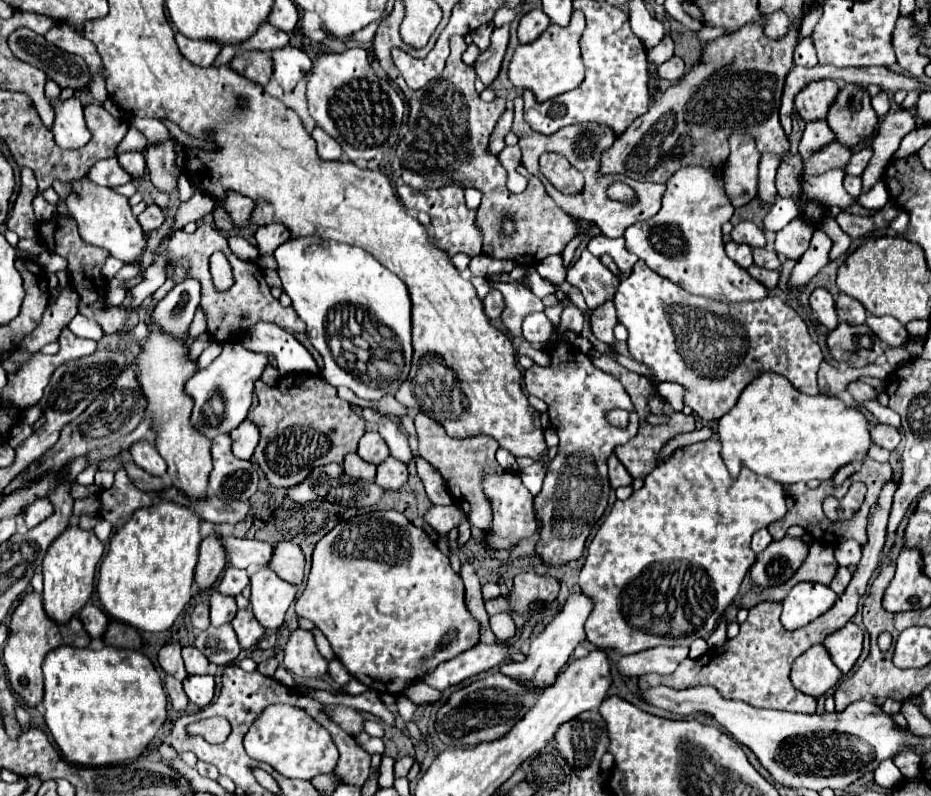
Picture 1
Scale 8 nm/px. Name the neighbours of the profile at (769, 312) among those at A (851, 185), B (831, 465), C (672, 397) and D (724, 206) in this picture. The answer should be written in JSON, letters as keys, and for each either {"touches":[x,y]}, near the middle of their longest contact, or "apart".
{"A":"apart","B":{"touches":[760,376]},"C":{"touches":[675,382]},"D":{"touches":[696,294]}}

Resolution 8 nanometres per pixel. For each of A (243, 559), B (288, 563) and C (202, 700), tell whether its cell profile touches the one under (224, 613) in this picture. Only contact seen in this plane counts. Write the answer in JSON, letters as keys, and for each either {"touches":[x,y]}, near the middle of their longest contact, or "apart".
{"A":"apart","B":"apart","C":"apart"}

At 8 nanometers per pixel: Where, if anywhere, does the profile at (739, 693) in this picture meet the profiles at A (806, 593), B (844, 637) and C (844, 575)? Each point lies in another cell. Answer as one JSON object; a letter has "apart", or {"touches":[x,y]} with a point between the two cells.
{"A":{"touches":[808,622]},"B":{"touches":[836,630]},"C":{"touches":[846,586]}}

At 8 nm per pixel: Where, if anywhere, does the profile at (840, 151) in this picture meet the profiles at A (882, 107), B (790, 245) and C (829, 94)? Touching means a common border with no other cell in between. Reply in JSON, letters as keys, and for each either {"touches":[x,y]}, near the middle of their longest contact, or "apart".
{"A":"apart","B":"apart","C":"apart"}

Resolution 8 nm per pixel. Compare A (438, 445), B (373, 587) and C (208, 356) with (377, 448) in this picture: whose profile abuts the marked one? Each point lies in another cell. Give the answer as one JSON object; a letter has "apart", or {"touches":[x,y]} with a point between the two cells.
{"A":"apart","B":"apart","C":"apart"}

